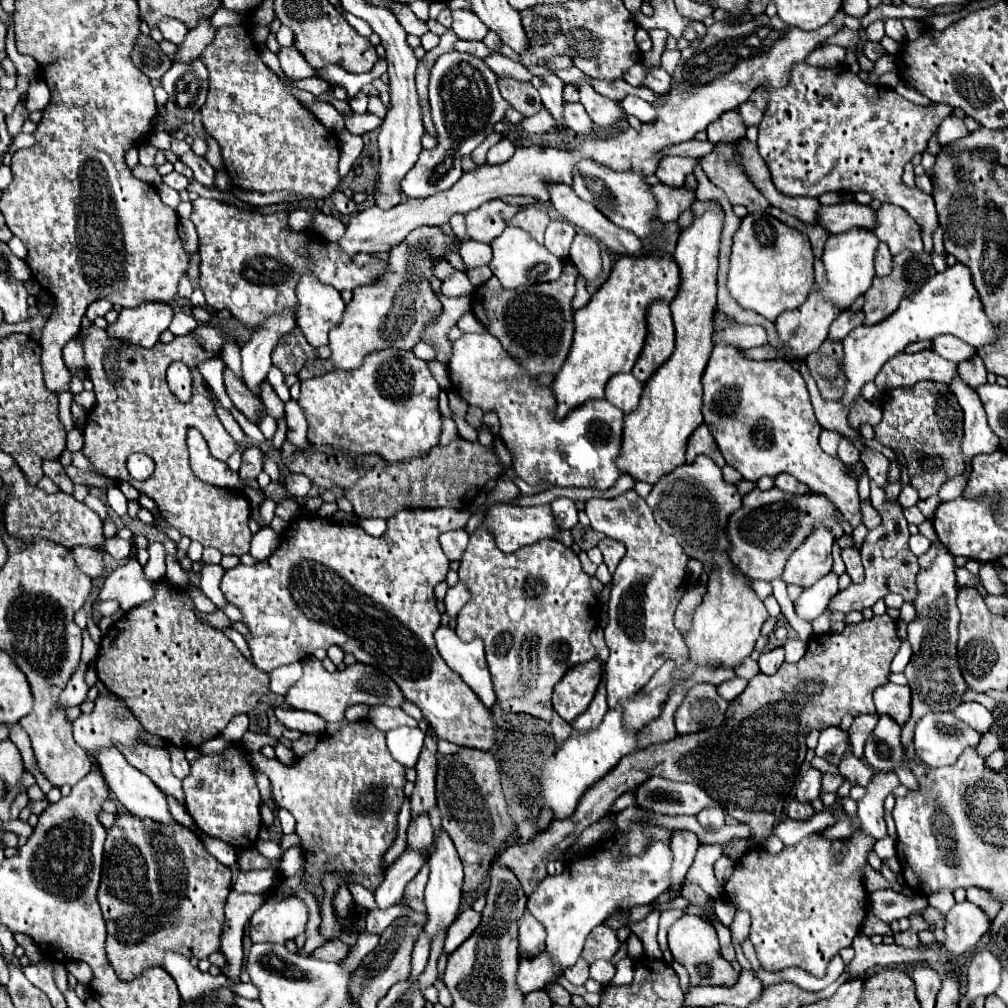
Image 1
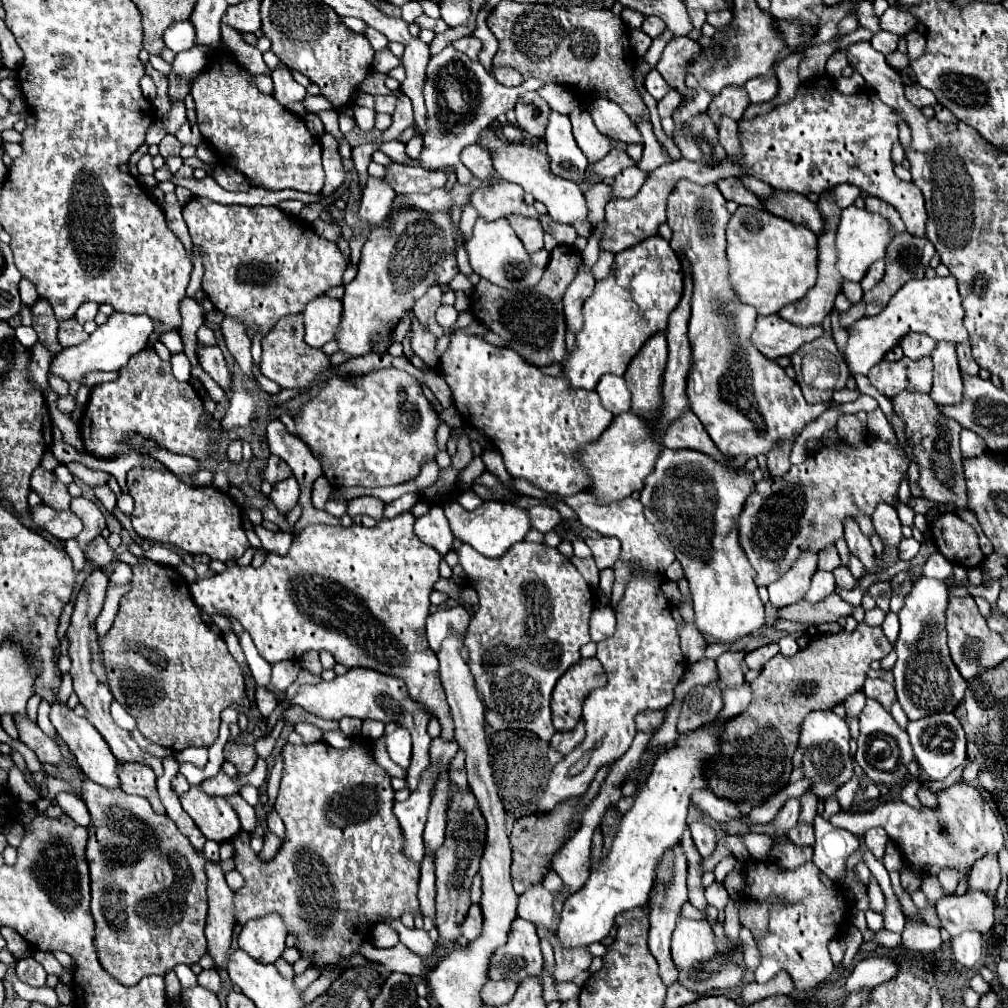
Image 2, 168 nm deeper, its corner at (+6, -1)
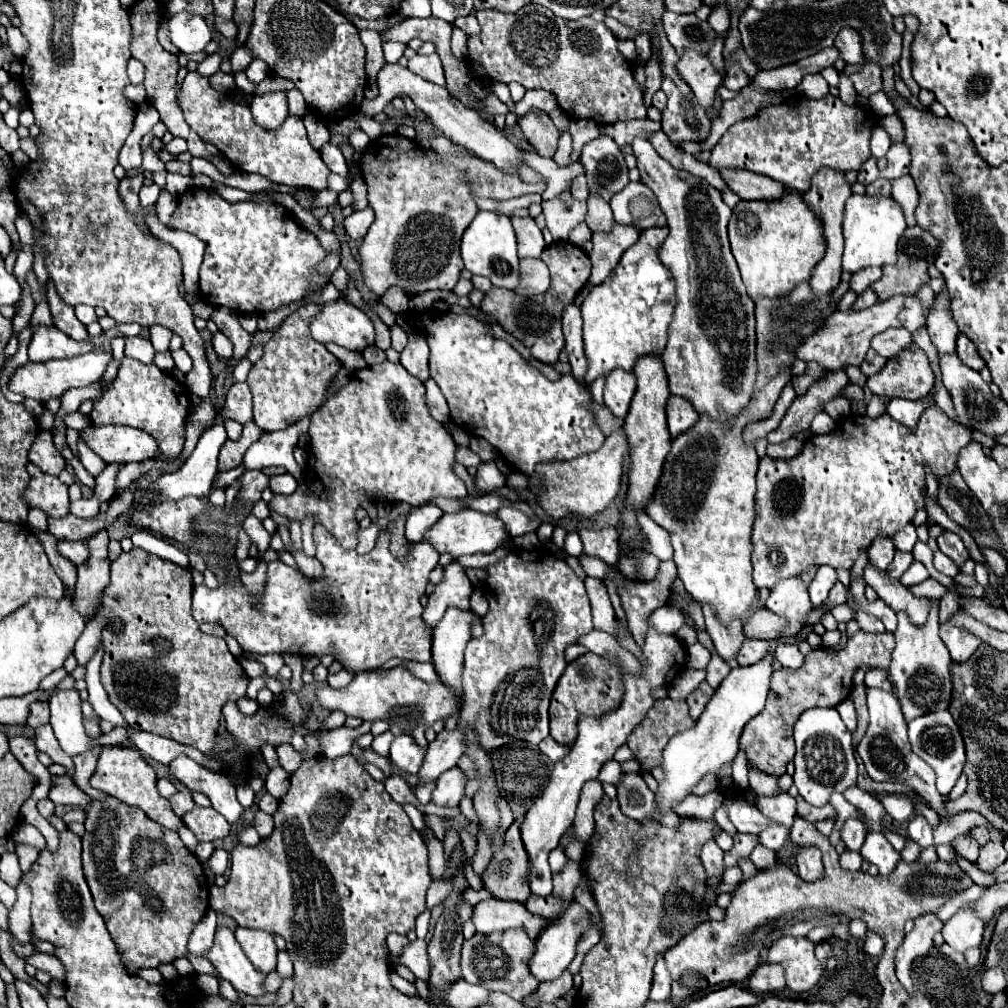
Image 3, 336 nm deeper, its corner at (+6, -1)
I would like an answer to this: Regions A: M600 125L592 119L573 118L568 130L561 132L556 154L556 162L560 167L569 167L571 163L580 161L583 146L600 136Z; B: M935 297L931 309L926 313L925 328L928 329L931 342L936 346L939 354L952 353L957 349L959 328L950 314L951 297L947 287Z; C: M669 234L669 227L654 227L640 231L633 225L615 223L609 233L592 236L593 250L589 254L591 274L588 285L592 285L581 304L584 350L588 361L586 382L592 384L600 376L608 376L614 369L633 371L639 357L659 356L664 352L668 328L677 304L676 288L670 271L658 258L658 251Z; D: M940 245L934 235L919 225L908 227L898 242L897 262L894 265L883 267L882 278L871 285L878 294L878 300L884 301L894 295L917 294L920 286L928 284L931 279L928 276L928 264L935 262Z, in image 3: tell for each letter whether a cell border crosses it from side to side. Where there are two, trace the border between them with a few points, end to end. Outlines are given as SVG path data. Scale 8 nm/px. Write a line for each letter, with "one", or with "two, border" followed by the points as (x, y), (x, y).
A: two, border (568, 130), (572, 138), (572, 150), (569, 155), (569, 159), (572, 162)
B: one
C: two, border (640, 231), (637, 239), (621, 255), (609, 274), (599, 284), (592, 287)
D: one

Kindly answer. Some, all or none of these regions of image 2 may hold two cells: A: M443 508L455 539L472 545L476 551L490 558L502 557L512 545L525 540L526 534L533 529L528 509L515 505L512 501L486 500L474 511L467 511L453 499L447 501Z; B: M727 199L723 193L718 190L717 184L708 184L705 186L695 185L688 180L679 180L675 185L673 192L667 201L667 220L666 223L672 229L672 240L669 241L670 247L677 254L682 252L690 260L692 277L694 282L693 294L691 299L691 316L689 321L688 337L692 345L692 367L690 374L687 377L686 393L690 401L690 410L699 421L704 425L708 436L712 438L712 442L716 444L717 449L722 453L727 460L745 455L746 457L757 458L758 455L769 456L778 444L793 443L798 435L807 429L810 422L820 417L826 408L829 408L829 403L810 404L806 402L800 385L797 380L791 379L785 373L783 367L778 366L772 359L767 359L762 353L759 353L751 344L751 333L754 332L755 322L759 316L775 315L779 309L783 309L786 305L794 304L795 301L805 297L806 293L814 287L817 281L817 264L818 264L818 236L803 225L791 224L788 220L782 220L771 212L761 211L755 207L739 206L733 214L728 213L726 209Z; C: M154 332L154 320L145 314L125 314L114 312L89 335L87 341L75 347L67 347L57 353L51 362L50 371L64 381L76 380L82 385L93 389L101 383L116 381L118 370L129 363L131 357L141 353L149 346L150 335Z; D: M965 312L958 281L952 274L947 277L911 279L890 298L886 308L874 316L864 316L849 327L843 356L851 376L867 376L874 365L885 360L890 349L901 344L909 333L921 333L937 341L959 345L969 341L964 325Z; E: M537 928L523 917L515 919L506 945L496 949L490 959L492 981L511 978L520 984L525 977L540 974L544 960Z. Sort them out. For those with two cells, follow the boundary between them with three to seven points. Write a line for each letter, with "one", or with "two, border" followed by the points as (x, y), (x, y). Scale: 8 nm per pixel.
A: one
B: two, border (731, 214), (725, 230), (728, 282), (737, 298), (743, 303), (750, 304), (758, 316)
C: two, border (117, 371), (91, 370), (82, 378), (81, 382)
D: one
E: one

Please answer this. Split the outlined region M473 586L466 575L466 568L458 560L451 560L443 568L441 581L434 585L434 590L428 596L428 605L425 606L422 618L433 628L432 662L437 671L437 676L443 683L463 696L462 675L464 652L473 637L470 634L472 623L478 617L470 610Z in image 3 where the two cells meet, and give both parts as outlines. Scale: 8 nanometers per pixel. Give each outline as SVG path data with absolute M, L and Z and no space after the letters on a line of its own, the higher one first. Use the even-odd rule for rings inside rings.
M451 560L443 568L441 581L434 585L434 590L428 596L428 605L425 606L422 618L433 628L450 606L470 610L473 590L466 568L458 560Z
M450 606L442 620L433 627L432 662L443 683L463 696L462 675L464 652L473 637L470 634L476 613Z

